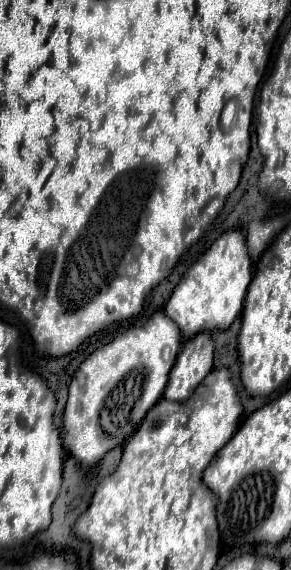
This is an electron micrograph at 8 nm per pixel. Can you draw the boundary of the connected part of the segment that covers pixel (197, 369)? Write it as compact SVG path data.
M201 332L199 336L185 340L169 374L163 398L173 402L187 400L191 392L197 388L197 384L211 372L213 354L215 342L209 332Z

